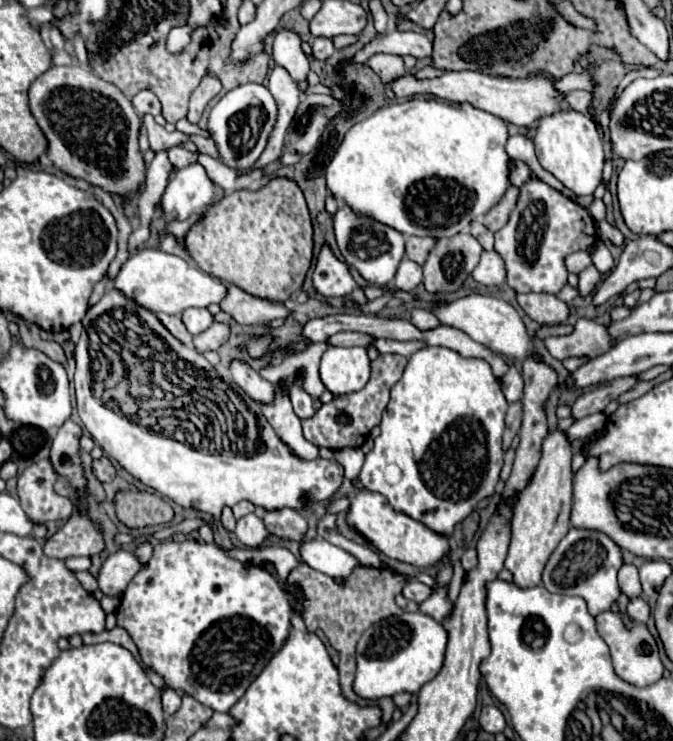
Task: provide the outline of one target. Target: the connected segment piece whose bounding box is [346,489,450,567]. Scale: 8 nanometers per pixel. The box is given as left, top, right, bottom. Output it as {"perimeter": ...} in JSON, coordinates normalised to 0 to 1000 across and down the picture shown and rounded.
{"perimeter":[[[535,660],[529,668],[520,671],[520,684],[514,692],[514,706],[523,709],[532,719],[538,719],[550,735],[556,735],[562,744],[577,749],[579,754],[591,754],[618,765],[639,765],[654,757],[657,749],[669,744],[666,727],[657,722],[648,722],[627,706],[615,703],[612,698],[585,690],[577,676],[556,663]]]}

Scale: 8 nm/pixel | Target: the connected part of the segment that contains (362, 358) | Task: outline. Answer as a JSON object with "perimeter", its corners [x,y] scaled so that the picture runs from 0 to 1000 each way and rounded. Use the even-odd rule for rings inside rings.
{"perimeter":[[[487,468],[475,487],[475,509],[496,533],[535,528],[550,511],[550,484],[541,468]]]}

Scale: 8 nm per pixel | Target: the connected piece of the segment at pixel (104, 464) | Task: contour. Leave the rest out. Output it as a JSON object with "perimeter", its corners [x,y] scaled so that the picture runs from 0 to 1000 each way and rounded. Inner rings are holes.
{"perimeter":[[[160,617],[140,619],[140,622],[137,622],[137,638],[140,638],[152,652],[163,652],[163,649],[172,644],[169,630],[166,630],[166,625],[163,625]]]}

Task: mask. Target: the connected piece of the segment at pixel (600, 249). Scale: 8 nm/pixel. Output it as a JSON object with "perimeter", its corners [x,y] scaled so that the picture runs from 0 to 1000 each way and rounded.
{"perimeter":[[[895,325],[886,328],[886,339],[880,341],[880,352],[883,352],[883,360],[892,366],[892,368],[906,368],[909,360],[912,360],[912,350],[906,344],[906,339],[900,336],[900,331]]]}

